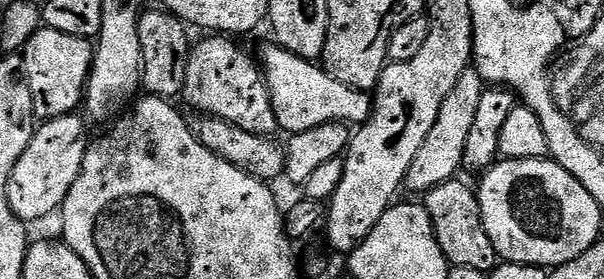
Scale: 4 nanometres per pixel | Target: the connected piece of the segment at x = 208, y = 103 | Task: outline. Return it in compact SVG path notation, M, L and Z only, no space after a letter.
M206 35L198 46L189 50L184 61L184 97L191 106L191 110L197 111L208 117L219 117L228 123L240 127L244 131L274 135L279 132L278 120L272 111L270 92L266 86L266 78L259 62L254 61L237 45L237 40L226 35Z

